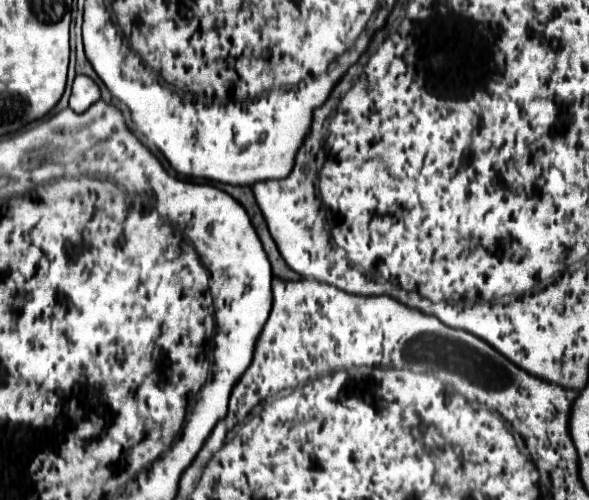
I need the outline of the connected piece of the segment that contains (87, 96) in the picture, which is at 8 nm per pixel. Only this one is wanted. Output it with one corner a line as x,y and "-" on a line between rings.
76,76
72,86
72,96
70,96
70,108
82,114
98,100
100,100
100,88
96,86
96,82
88,76

